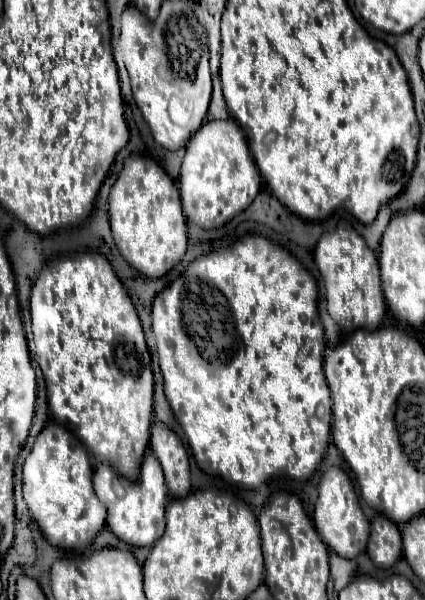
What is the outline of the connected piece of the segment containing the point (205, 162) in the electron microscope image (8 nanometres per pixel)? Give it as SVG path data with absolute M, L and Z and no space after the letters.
M209 120L191 136L179 176L183 214L189 222L197 224L203 230L225 226L233 216L243 212L255 200L259 186L261 174L235 120Z

